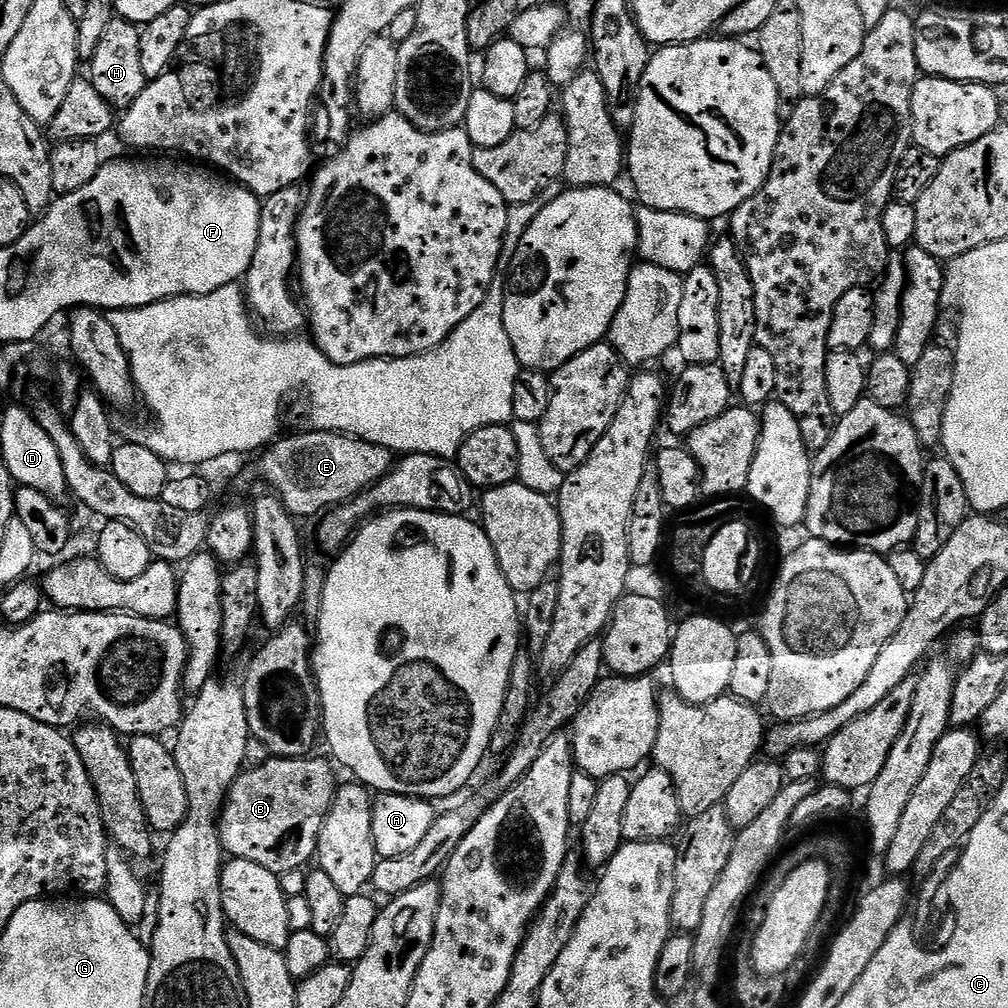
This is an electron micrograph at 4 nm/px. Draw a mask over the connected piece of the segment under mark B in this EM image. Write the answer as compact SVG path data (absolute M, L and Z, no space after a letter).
M270 758L265 764L257 764L241 772L228 792L228 799L224 801L224 811L220 813L220 841L229 857L258 862L258 866L266 866L266 870L279 877L313 863L318 834L332 805L338 779L335 772L337 769L331 763L328 765L324 760L312 759Z

